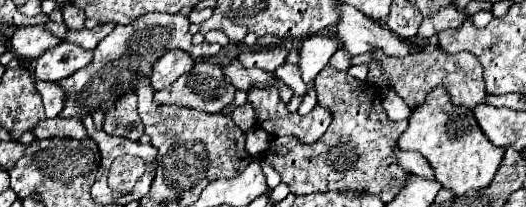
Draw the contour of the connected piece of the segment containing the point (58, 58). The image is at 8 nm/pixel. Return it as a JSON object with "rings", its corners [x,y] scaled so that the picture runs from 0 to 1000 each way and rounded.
{"rings":[[[116,203],[101,242],[89,242],[89,261],[70,280],[67,367],[86,396],[112,396],[120,377],[131,377],[169,300],[177,300],[177,251],[158,242],[154,222],[135,203]]]}

